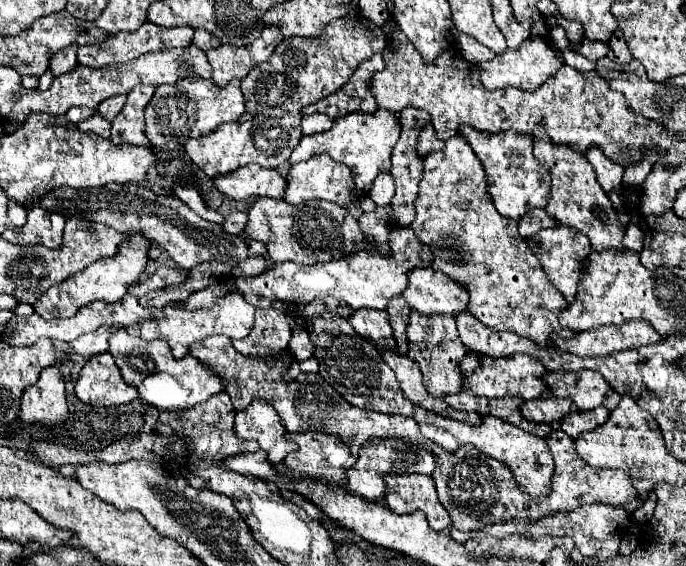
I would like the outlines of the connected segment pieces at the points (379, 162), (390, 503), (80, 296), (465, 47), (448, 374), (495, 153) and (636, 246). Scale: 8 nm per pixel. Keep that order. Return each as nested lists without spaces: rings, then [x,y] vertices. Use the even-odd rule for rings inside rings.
[[[377,109],[375,113],[349,113],[341,119],[335,119],[333,127],[329,131],[315,133],[315,135],[303,135],[289,157],[289,165],[307,161],[313,155],[327,153],[331,159],[341,161],[351,169],[357,195],[367,197],[375,177],[379,173],[387,173],[391,169],[391,149],[395,147],[399,133],[401,133],[399,119],[391,111]]]
[[[405,473],[405,475],[387,475],[387,495],[385,503],[395,513],[413,513],[423,511],[429,527],[443,531],[451,525],[451,517],[437,499],[433,479],[429,475]]]
[[[129,233],[129,239],[125,243],[121,243],[121,249],[115,257],[109,259],[99,259],[97,263],[85,267],[85,271],[79,271],[77,275],[57,283],[55,287],[49,287],[35,303],[33,309],[35,313],[39,313],[43,319],[57,319],[57,317],[73,317],[79,307],[89,305],[91,301],[107,301],[113,303],[117,299],[121,299],[129,285],[133,285],[139,275],[143,273],[145,265],[147,265],[147,253],[149,253],[149,241],[141,235],[141,233]]]
[[[459,33],[457,47],[459,47],[459,51],[463,53],[463,57],[465,57],[469,63],[473,63],[473,65],[483,63],[483,61],[489,61],[489,59],[493,59],[493,55],[495,55],[489,47],[477,43],[477,39],[473,39],[471,35],[465,35],[465,33]]]
[[[411,311],[411,319],[407,325],[409,339],[409,357],[421,365],[423,383],[433,397],[445,397],[447,393],[457,393],[463,389],[461,385],[461,369],[459,361],[465,357],[467,349],[459,339],[455,319],[451,315],[421,315]]]
[[[461,127],[459,135],[471,145],[471,149],[477,153],[487,179],[489,179],[489,195],[493,199],[495,209],[509,219],[519,219],[527,211],[535,207],[545,207],[549,201],[549,171],[543,167],[531,153],[533,149],[533,137],[529,133],[485,133],[477,131],[473,127]]]
[[[635,223],[629,225],[629,249],[633,249],[633,251],[643,249],[643,231]]]

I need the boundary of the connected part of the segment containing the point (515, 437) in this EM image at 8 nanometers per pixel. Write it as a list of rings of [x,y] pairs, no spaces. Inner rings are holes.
[[[481,415],[481,423],[469,423],[469,425],[463,423],[463,427],[457,431],[453,429],[453,433],[457,433],[455,437],[461,443],[471,443],[481,453],[505,463],[509,467],[509,471],[513,473],[513,479],[517,481],[521,491],[525,491],[525,495],[529,495],[533,499],[549,497],[551,479],[553,479],[553,457],[549,453],[547,441],[543,437],[525,433],[523,429],[513,427],[511,423],[505,423],[491,415]]]

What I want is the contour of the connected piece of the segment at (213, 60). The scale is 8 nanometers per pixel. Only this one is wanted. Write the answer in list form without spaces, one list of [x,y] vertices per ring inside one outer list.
[[[265,27],[261,35],[245,47],[229,47],[221,45],[217,49],[207,51],[207,59],[213,67],[213,83],[217,87],[227,85],[231,79],[243,79],[251,67],[265,63],[273,49],[281,43],[283,35],[275,27]]]

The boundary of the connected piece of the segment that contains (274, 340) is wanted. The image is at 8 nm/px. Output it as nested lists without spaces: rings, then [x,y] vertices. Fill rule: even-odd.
[[[257,309],[255,325],[245,339],[233,339],[233,347],[247,357],[273,357],[287,349],[293,329],[289,319],[281,311],[273,309]]]

